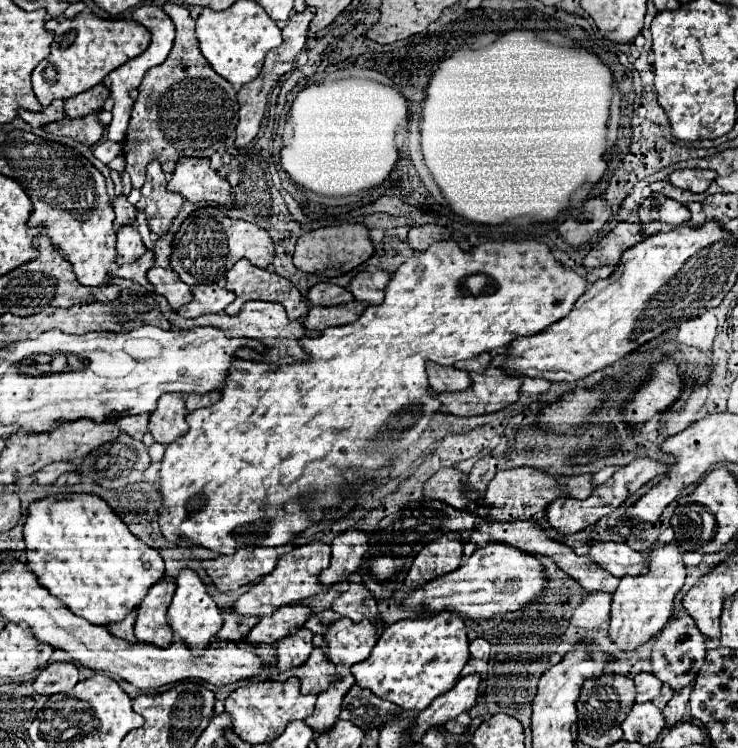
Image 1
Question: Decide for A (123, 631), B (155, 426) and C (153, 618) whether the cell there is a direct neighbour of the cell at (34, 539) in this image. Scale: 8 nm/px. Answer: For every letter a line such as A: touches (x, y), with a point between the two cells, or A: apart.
A: touches (123, 618)
B: apart
C: touches (148, 589)

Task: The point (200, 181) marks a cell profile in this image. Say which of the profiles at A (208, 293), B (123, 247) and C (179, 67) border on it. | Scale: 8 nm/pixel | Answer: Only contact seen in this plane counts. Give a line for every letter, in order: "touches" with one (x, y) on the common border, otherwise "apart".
A: apart
B: apart
C: touches (187, 156)

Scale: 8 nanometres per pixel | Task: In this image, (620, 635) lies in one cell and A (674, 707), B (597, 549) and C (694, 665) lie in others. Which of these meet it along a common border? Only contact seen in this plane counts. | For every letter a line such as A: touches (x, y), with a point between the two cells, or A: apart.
A: apart
B: touches (642, 573)
C: touches (662, 627)

